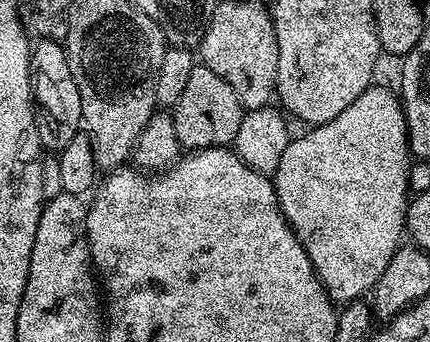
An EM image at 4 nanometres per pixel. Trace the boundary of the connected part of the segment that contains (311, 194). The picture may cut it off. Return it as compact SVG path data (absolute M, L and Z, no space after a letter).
M371 85L340 117L332 117L332 121L320 123L309 128L307 135L291 138L288 149L284 149L284 157L280 157L280 165L272 176L272 182L276 193L278 194L278 203L282 207L284 217L289 221L290 227L298 235L298 240L304 245L308 257L314 266L314 272L317 273L320 282L326 286L326 292L335 304L345 305L369 296L374 290L376 281L384 269L388 269L388 261L396 253L396 249L403 242L406 228L406 213L408 206L408 196L411 194L409 185L409 171L412 164L410 154L410 144L406 141L406 114L402 111L402 100L397 94L394 95L386 87Z

